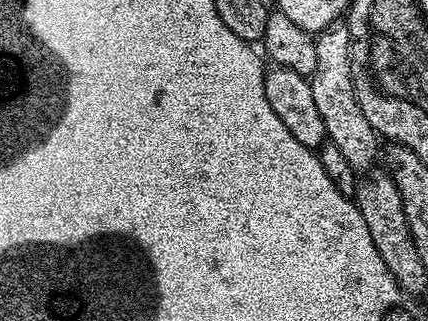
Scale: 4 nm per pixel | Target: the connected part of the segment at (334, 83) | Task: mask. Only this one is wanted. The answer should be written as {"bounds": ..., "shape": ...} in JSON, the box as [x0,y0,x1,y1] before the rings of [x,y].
{"bounds":[309,21,380,172],"shape":[[[345,21],[332,23],[327,29],[316,32],[315,38],[315,73],[309,79],[309,84],[319,115],[323,119],[326,138],[339,149],[354,171],[368,172],[376,166],[380,142],[377,132],[371,128],[370,121],[364,116],[358,98],[355,97],[355,85],[351,77],[349,24]]]}

